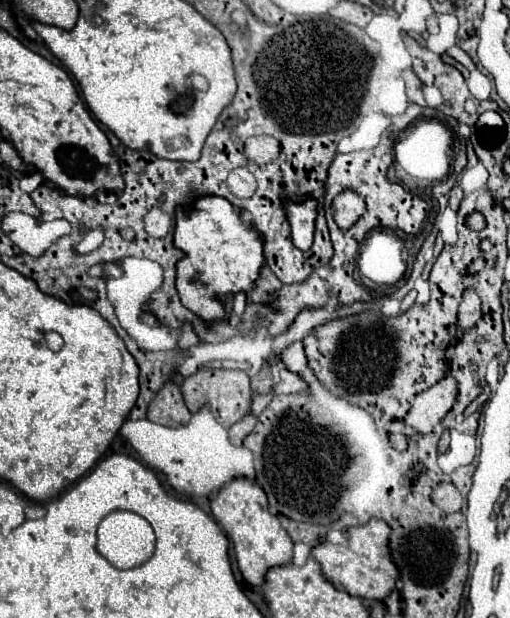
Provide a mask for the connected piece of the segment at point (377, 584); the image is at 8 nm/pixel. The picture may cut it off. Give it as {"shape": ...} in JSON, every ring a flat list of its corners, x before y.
{"shape":[[371,519,367,525,351,527,349,545,333,545,329,541,313,547,313,557,321,563,325,577,341,591,361,599,385,599,395,591,399,581,399,569,393,563,389,535,391,527,381,519]]}

